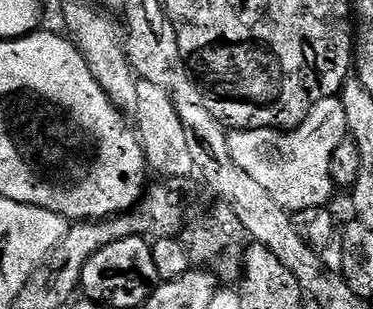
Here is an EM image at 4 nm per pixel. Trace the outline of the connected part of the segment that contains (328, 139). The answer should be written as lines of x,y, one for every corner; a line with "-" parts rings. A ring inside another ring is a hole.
339,96
327,97
318,103
306,115
306,119
296,128
283,129
233,129
227,134
230,159
254,179
278,203
283,209
293,214
301,213
303,209
310,207
324,207
329,204
334,186
330,175
330,159
338,147
348,137
348,124
346,123
346,111
342,107

